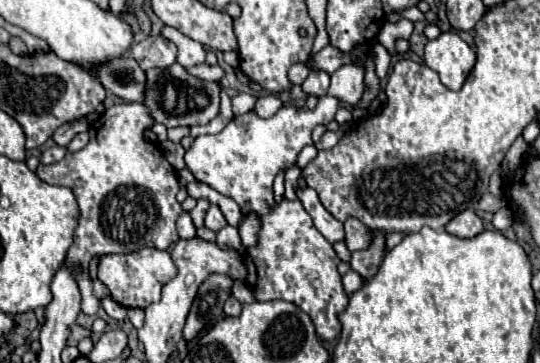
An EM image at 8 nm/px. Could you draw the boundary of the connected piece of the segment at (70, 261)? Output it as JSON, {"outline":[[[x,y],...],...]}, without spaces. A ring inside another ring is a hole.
{"outline":[[[115,104],[89,128],[89,144],[85,148],[65,154],[65,158],[57,164],[39,164],[37,168],[37,176],[43,182],[67,186],[77,198],[81,220],[75,230],[75,242],[67,252],[65,266],[79,268],[75,282],[81,292],[81,312],[87,316],[95,316],[101,300],[109,296],[109,288],[101,280],[91,280],[89,276],[91,258],[101,258],[105,254],[129,254],[147,246],[167,250],[179,240],[175,222],[183,210],[175,198],[179,192],[177,172],[165,160],[159,146],[143,138],[143,130],[151,124],[153,120],[149,120],[149,112],[145,112],[143,104]]]}

